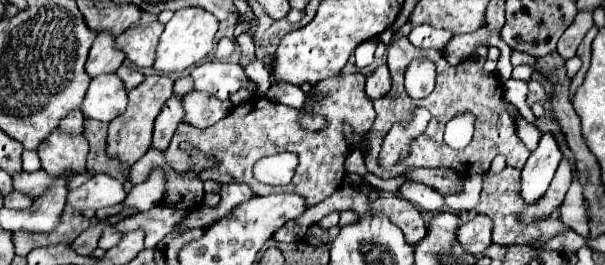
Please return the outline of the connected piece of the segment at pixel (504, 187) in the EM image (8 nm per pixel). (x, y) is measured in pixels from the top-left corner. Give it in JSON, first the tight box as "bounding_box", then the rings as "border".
{"bounding_box":[475,173,569,245],"border":[[[485,173],[485,181],[483,181],[483,191],[481,191],[481,201],[479,205],[475,207],[477,213],[485,213],[493,219],[493,243],[501,243],[501,245],[515,245],[515,243],[523,243],[523,245],[543,245],[547,243],[549,239],[561,235],[561,233],[567,233],[569,227],[563,225],[563,221],[559,219],[559,207],[545,219],[537,219],[533,223],[523,223],[519,221],[519,213],[525,211],[529,205],[535,205],[535,203],[527,203],[523,197],[521,197],[521,191],[519,191],[519,179],[513,179],[507,177],[507,181],[501,181],[501,175],[497,175],[497,181],[495,181],[495,175],[493,173]]]}

